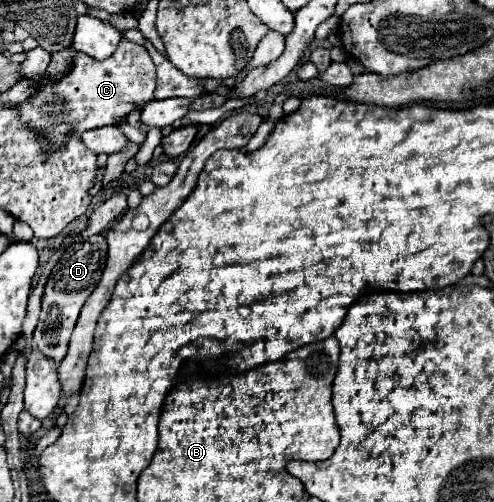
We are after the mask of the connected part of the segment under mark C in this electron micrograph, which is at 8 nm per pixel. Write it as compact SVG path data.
M121 39L117 51L103 61L79 53L73 59L69 73L61 79L43 79L37 97L19 105L19 117L25 125L39 133L47 133L51 143L61 147L69 139L69 133L83 135L89 129L113 125L117 119L125 119L135 107L147 105L155 95L155 65L145 47Z

